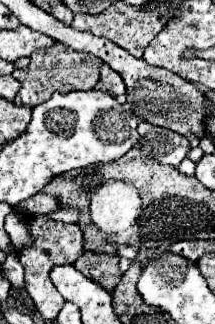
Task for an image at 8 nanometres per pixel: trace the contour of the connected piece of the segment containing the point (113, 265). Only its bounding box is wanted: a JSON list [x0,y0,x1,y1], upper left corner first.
[75,251,121,293]

